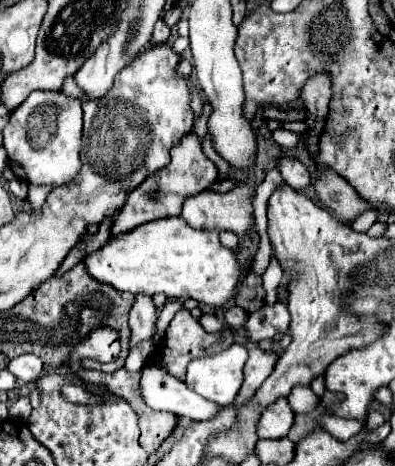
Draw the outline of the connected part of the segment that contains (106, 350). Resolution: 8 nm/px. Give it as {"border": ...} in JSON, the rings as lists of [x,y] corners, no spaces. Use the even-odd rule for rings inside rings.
{"border":[[[95,329],[75,353],[71,353],[71,369],[79,371],[79,361],[89,357],[97,361],[115,361],[119,355],[119,335],[113,329]]]}

